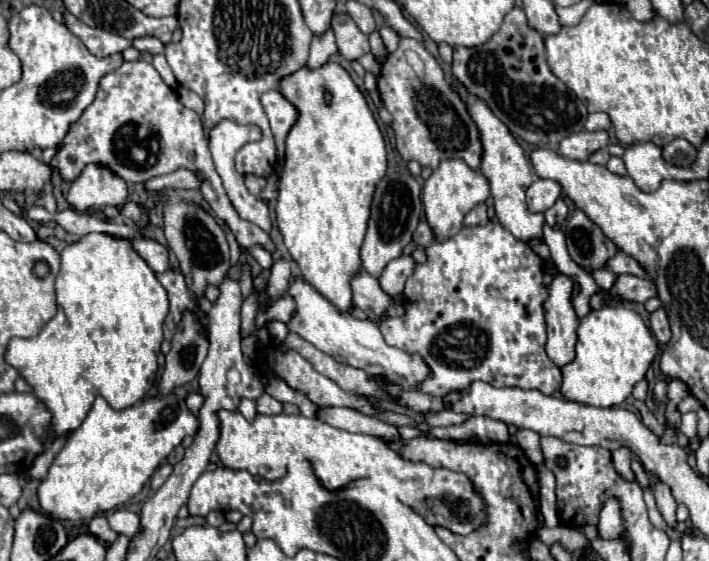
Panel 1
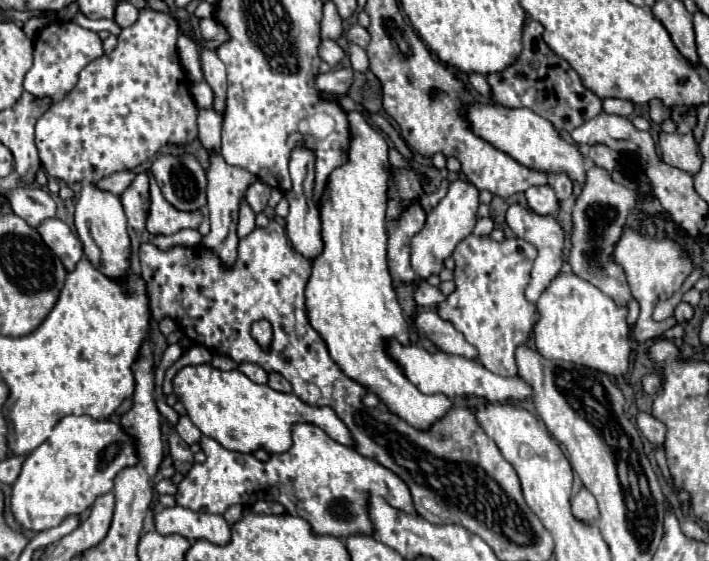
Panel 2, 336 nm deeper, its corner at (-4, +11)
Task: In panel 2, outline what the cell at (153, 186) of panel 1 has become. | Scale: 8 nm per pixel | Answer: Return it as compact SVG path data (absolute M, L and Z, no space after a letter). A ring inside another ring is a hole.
M123 170L123 172L115 172L115 174L99 180L97 184L99 184L99 188L109 190L109 192L115 192L119 196L119 194L123 194L131 186L131 182L135 180L135 176L137 174L131 172L131 170Z

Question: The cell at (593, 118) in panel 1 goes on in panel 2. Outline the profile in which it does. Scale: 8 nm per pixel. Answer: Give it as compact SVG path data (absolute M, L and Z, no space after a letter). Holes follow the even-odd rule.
M607 98L607 100L603 100L603 110L605 110L607 114L629 116L629 114L635 110L635 106L633 106L631 102L627 102L627 100L619 100L619 98Z

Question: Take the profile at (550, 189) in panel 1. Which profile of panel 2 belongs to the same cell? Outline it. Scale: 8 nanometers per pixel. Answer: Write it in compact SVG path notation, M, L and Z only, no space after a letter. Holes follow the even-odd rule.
M543 184L543 186L531 186L525 192L527 204L533 212L545 216L545 214L555 214L559 208L559 200L555 196L555 190L551 184Z

